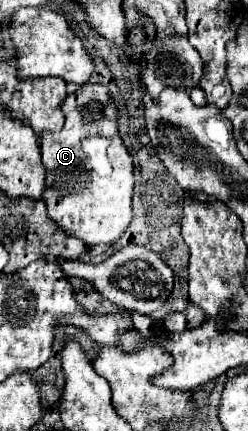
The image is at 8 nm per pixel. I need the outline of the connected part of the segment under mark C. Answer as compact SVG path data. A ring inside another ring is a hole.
M85 84L79 86L75 92L67 94L65 102L61 102L61 110L65 114L63 130L41 134L41 144L39 144L47 172L47 190L43 194L43 200L47 202L49 216L65 232L85 240L89 246L97 246L99 242L113 242L123 236L133 218L131 196L135 186L133 158L119 134L117 104L103 84Z

